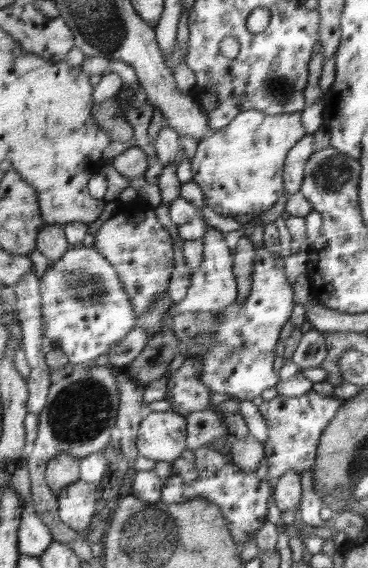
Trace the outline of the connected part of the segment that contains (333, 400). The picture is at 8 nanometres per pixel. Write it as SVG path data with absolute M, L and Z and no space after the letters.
M312 390L302 396L290 397L279 394L271 400L263 401L258 406L267 426L267 439L263 444L263 451L266 460L268 460L268 472L265 479L271 486L275 487L277 480L288 471L294 471L300 475L304 470L312 470L313 472L317 460L317 447L320 446L322 433L329 426L329 423L336 418L337 412L345 401L336 395L322 396Z

